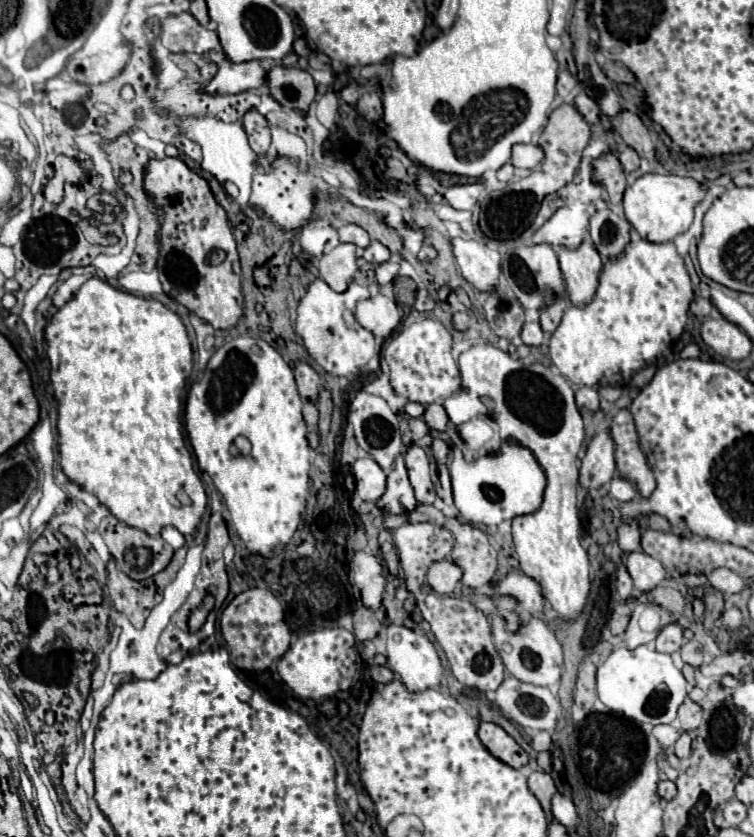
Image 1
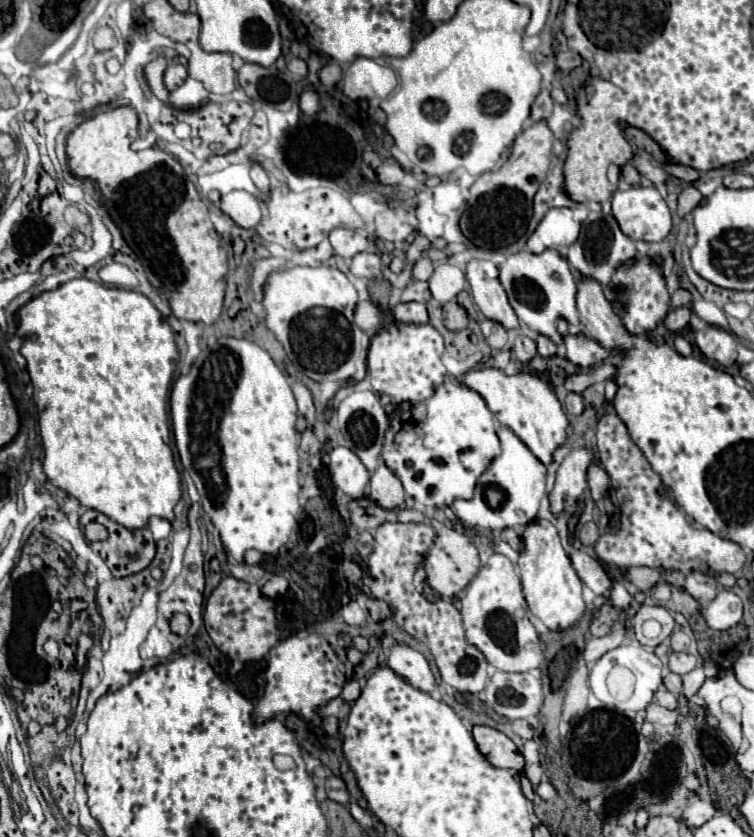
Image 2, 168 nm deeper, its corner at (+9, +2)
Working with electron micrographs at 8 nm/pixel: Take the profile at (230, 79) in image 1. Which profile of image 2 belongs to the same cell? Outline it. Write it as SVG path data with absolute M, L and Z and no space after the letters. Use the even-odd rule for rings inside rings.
M195 51L189 57L189 77L205 83L209 93L231 93L235 85L235 69L231 67L229 53Z

